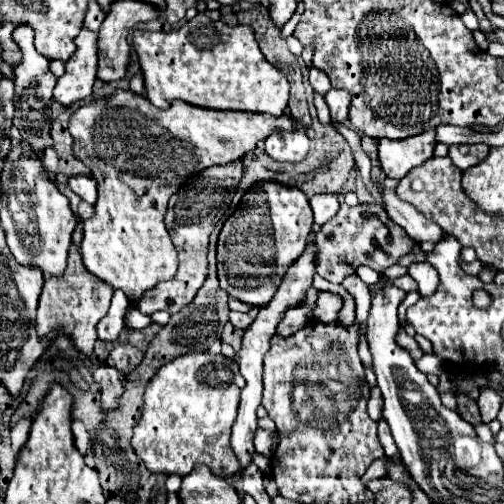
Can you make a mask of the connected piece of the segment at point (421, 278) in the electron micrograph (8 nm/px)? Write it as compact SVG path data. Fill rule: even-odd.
M414 263L410 265L410 275L418 281L420 295L432 295L438 287L438 271L432 269L428 263Z

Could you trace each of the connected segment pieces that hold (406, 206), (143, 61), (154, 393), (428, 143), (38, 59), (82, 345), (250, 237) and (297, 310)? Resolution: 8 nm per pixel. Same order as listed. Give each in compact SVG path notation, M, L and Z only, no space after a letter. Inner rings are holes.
M382 189L382 191L384 191L388 217L396 225L400 225L416 243L424 243L424 241L438 243L442 239L442 229L434 221L422 217L422 213L416 211L414 205L400 201L394 191L390 189Z
M198 13L192 21L188 21L186 25L182 25L180 29L176 31L134 31L134 49L136 49L136 55L138 55L138 61L140 61L140 69L142 69L142 75L144 75L144 87L146 87L146 97L160 109L166 109L174 99L182 99L182 101L188 101L192 105L198 105L198 107L208 107L208 109L236 109L236 111L254 111L254 113L270 113L270 115L282 115L286 105L288 105L288 81L286 77L266 61L266 57L262 55L260 47L258 47L258 41L254 39L254 31L246 25L236 25L236 27L230 27L226 25L224 21L210 21L206 15Z
M188 353L176 357L174 361L160 367L146 387L142 417L134 425L134 437L132 437L134 453L144 461L144 465L152 473L186 477L194 469L194 465L204 463L210 467L214 475L222 477L234 475L236 471L240 471L240 465L238 457L234 457L234 449L230 449L230 433L236 421L242 389L244 389L244 377L238 371L236 359L226 359L224 355L210 355L210 353Z
M436 131L406 137L406 139L380 139L378 141L378 159L386 177L402 179L412 167L422 165L432 157L436 147Z
M20 25L14 31L14 43L20 47L20 53L22 53L22 63L14 65L14 85L16 85L14 127L32 149L42 153L46 147L52 145L52 139L50 139L52 123L48 121L48 109L50 109L52 91L56 85L56 75L50 71L50 59L42 57L42 53L34 49L34 29L30 29L30 25Z
M76 245L70 247L68 253L68 267L62 277L46 277L42 295L38 301L38 317L36 317L36 331L48 333L52 329L62 327L64 333L68 333L74 339L74 345L78 351L90 355L94 341L96 341L96 323L106 315L112 299L112 285L98 281L92 273L84 269L82 255Z
M278 181L252 185L218 235L216 259L220 287L242 303L256 307L266 305L286 275L286 269L304 251L310 231L312 209L300 189L278 185Z
M310 287L308 289L308 295L306 295L306 301L302 305L296 305L296 307L290 307L284 315L284 319L278 323L278 329L276 329L276 335L280 337L288 337L292 335L294 331L302 329L302 325L306 325L306 321L312 321L314 319L314 309L316 309L316 299L320 295L320 289L316 287Z

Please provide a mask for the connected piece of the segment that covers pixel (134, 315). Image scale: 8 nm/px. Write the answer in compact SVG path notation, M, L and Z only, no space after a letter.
M136 308L130 309L126 315L125 325L133 329L143 329L151 323L151 317L141 314Z

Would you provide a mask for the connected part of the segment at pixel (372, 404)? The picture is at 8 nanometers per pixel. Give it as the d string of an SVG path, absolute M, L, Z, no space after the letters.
M378 387L370 389L370 401L368 401L368 413L374 421L378 421L382 417L382 393Z

